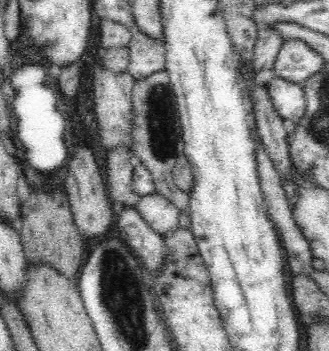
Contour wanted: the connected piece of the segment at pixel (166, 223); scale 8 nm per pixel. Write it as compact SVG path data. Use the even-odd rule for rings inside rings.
M160 193L140 196L134 206L139 210L141 218L157 234L171 233L173 229L177 229L179 210Z

